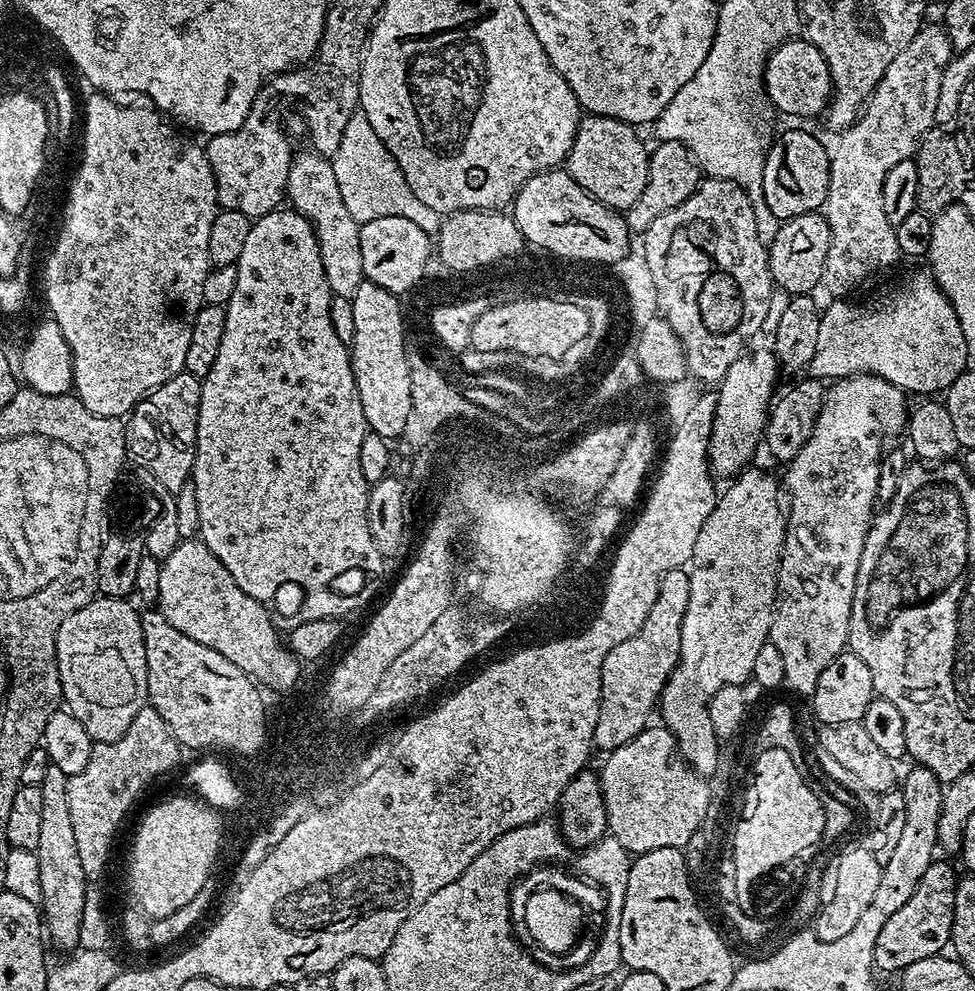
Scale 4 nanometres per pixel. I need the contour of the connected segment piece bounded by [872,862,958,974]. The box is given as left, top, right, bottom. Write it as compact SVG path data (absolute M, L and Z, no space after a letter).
M934 862L922 874L918 890L910 894L906 906L902 906L878 930L878 942L874 942L872 962L877 969L899 974L903 968L918 962L921 958L939 956L949 947L952 938L952 923L956 909L956 885L958 875L948 864Z

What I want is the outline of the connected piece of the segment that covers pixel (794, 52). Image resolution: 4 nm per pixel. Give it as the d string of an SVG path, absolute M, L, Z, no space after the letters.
M793 38L778 45L764 63L764 90L777 113L816 116L820 112L821 115L827 109L834 91L822 50L818 50L818 46L811 44L807 38Z

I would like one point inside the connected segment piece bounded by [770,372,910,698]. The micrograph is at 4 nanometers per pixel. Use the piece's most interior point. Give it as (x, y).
(832, 482)

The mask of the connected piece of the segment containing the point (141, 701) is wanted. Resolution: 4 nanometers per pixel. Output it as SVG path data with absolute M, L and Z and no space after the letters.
M97 598L82 610L71 612L62 622L56 635L58 670L64 691L63 703L67 711L85 727L93 741L105 744L126 734L130 722L149 703L147 690L146 642L143 640L140 612L128 605L124 598Z

